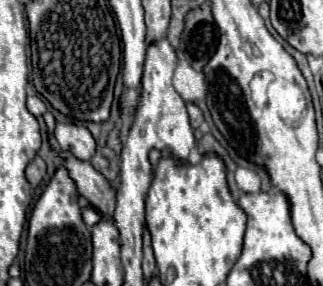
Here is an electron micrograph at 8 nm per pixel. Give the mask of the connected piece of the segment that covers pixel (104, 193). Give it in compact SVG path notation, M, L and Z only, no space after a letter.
M46 112L44 114L44 122L46 122L46 128L48 128L48 142L50 142L50 148L64 160L64 168L68 170L70 178L74 180L78 192L96 208L100 210L110 222L114 222L112 218L112 212L114 212L114 206L116 206L116 188L98 172L94 170L94 166L90 162L80 162L74 154L62 150L54 138L54 126L56 126L56 120L52 116L52 112Z

